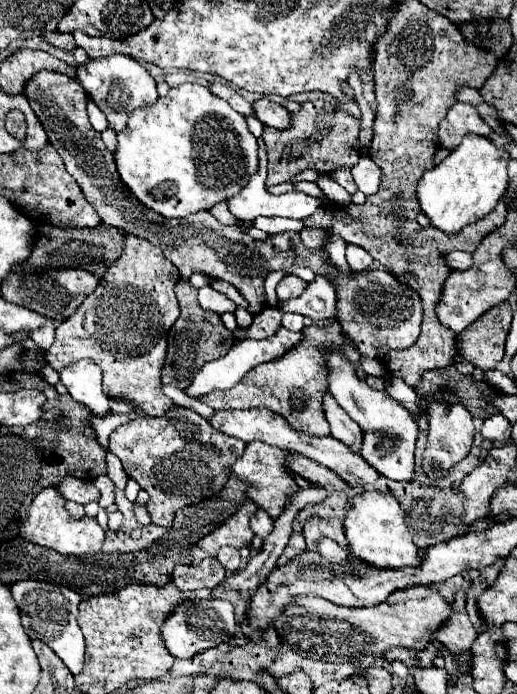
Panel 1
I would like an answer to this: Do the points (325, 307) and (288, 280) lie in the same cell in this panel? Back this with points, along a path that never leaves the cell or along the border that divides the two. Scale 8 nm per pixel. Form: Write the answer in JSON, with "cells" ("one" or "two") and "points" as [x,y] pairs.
{"cells":"two","points":[[280,302],[302,295],[308,282]]}

